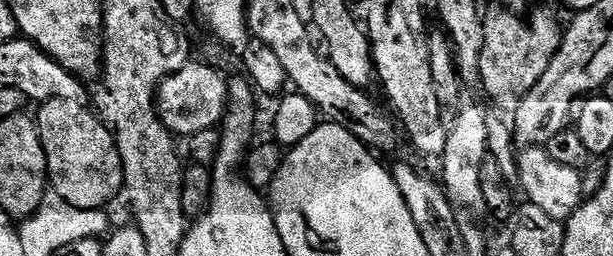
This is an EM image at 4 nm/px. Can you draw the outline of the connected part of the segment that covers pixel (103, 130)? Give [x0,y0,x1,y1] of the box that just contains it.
[39,99,124,209]

